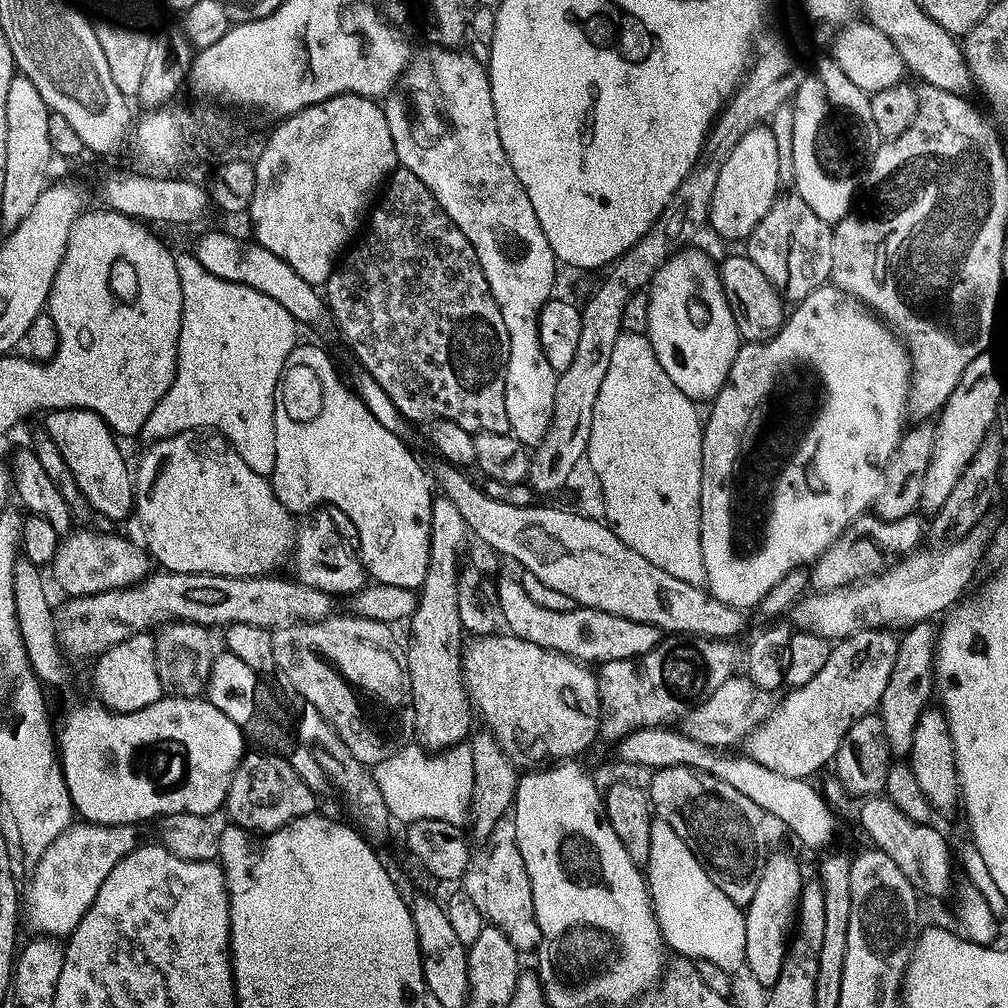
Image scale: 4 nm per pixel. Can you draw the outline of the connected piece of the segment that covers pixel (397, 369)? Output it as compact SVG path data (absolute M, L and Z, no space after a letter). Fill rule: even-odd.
M399 166L392 169L392 175L383 185L382 191L367 217L363 232L359 237L360 245L356 249L353 247L343 257L344 264L342 260L333 267L328 283L322 288L328 309L336 321L339 335L342 340L344 336L345 342L352 347L357 362L361 364L359 367L377 380L378 385L382 386L386 394L390 396L390 402L394 402L394 406L406 420L411 422L449 420L462 426L462 430L473 434L477 432L489 432L490 434L510 432L510 418L506 418L506 398L504 397L506 362L508 361L506 322L502 322L502 310L498 306L498 302L494 302L494 294L486 282L486 274L482 274L478 254L474 250L474 246L470 246L466 234L462 234L462 230L458 230L458 226L448 217L446 210L442 210L442 206L436 201L434 194L430 194L426 182L422 182L422 178L418 178L418 174Z

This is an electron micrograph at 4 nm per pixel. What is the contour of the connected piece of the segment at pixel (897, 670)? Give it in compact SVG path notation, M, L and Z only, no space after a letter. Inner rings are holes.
M923 620L912 625L899 637L898 654L894 658L894 670L890 670L890 682L886 682L886 694L882 694L878 715L885 727L886 742L891 755L904 758L912 751L914 730L918 718L934 696L932 663L936 653L938 628L931 620Z

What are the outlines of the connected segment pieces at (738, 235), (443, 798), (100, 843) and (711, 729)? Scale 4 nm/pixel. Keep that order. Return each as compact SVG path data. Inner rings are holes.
M757 126L746 130L742 138L728 152L728 157L719 171L713 197L710 198L707 223L720 236L728 240L743 241L758 226L778 198L782 159L777 152L774 134L768 126Z
M465 742L444 751L429 752L418 744L403 748L396 755L376 764L373 776L382 791L387 810L395 821L407 824L420 819L438 819L461 825L467 821L474 790L472 745Z
M74 822L50 844L50 850L42 856L40 861L31 869L32 885L26 888L26 920L32 923L33 933L51 936L53 938L67 938L82 922L86 910L94 902L102 882L106 882L106 874L118 866L123 856L127 856L137 847L137 829L130 824L89 824Z
M733 674L729 680L722 682L722 686L718 686L718 690L714 690L714 694L710 694L710 698L706 698L706 702L702 702L697 708L691 708L682 721L682 731L684 735L689 736L694 742L702 742L702 746L707 748L715 748L717 750L728 750L731 744L739 745L745 740L750 733L759 727L763 720L768 719L774 708L774 700L767 692L763 692L758 686L754 686L754 682L748 680L747 675Z

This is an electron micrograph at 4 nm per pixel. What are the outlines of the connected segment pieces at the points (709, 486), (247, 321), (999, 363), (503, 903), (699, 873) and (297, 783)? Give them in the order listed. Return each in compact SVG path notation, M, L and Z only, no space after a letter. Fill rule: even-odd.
M835 286L815 288L810 294L806 294L806 298L799 301L793 308L796 309L793 312L791 309L787 313L783 326L769 340L754 340L741 343L738 354L734 358L734 366L730 366L730 374L726 378L726 382L721 386L720 393L711 401L710 407L712 407L712 413L706 416L706 419L703 421L704 441L702 442L702 490L700 491L700 541L702 542L702 558L706 566L706 588L708 592L716 596L724 604L743 610L755 609L764 596L770 594L770 590L774 590L774 586L778 586L778 582L782 582L782 578L786 578L786 574L790 574L790 570L815 564L817 558L841 536L850 522L854 522L859 516L865 515L873 507L883 488L884 468L887 466L891 455L894 454L895 448L900 442L900 437L906 431L904 420L906 421L908 381L912 379L912 364L908 360L908 349L905 348L903 340L872 309L865 308L860 301L852 296L848 296L840 288Z
M192 254L176 256L178 278L182 282L182 326L178 334L176 377L166 394L146 418L142 433L145 441L177 436L180 432L211 430L219 434L240 455L242 462L260 476L271 477L276 457L274 406L276 388L284 375L284 366L296 349L298 323L274 298L248 285L224 281L203 268Z
M998 348L984 351L962 372L962 378L941 408L934 429L933 450L922 484L919 507L927 514L939 512L958 478L972 462L981 440L991 431L996 410L1002 396L1004 354Z
M515 842L508 844L496 844L488 861L484 864L484 900L482 896L482 911L487 923L491 927L502 930L506 938L515 946L516 951L521 954L531 953L540 944L540 931L534 914L534 894L530 890L530 874L526 874L526 862L522 862L522 854Z
M659 818L653 819L650 830L646 883L648 895L652 898L652 908L656 911L656 920L666 929L665 943L671 951L672 948L676 951L673 953L691 958L693 961L706 959L731 974L736 972L736 967L744 964L746 922L742 909L734 902L730 902L730 898L726 898L726 894L722 894L722 890L718 890L714 882L710 882L703 864L696 859L695 854L686 846L686 842L682 842L682 838L678 838L678 834L674 834L674 830L670 830L670 826L666 826L666 822L662 822Z
M256 750L260 752L252 752L249 751L247 755L245 755L244 759L241 760L240 765L236 768L236 773L232 775L232 781L230 782L230 790L228 791L228 799L226 801L226 813L228 812L228 816L233 825L238 828L247 828L249 832L253 834L267 834L269 832L277 832L279 828L285 828L288 824L294 822L298 818L302 818L303 816L313 815L317 811L316 808L316 800L318 800L317 793L314 793L310 790L310 786L306 786L306 782L302 782L302 778L298 778L298 774L294 769L292 769L288 761L284 759L283 756L277 754L272 750Z

